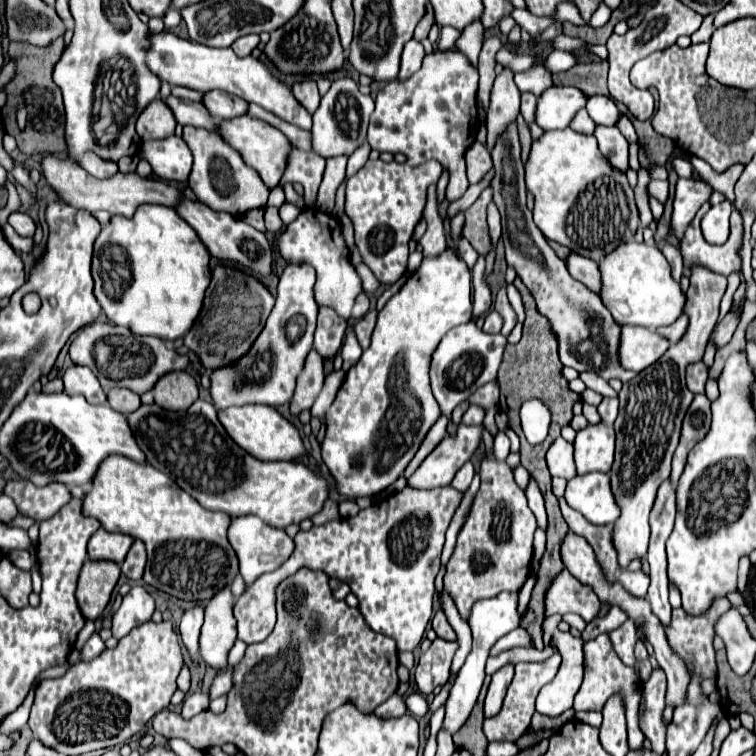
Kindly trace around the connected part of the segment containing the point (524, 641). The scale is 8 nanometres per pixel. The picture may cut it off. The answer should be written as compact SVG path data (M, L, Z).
M521 627L514 629L500 638L490 651L490 656L496 656L514 647L533 647L533 640L527 631Z

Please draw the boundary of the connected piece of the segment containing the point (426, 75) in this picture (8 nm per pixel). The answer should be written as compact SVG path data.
M433 51L425 57L423 67L413 73L413 77L405 81L389 81L375 99L375 111L371 115L369 123L369 135L367 143L371 149L377 149L379 153L403 153L407 157L409 165L421 165L427 159L435 159L441 163L441 167L449 173L449 183L445 197L447 201L459 199L467 187L467 173L465 173L465 151L473 145L476 140L476 133L479 127L477 91L479 74L478 70L469 63L469 59L461 51Z

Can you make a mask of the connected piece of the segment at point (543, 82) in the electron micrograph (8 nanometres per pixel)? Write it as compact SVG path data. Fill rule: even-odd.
M535 57L535 65L523 73L515 73L515 83L519 87L519 91L531 91L537 97L553 85L551 81L551 73L541 65L541 57Z

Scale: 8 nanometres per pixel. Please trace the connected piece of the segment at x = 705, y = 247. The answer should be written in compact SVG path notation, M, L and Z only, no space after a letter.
M704 203L696 213L683 241L681 241L681 251L683 251L683 261L685 267L691 265L705 265L711 271L717 271L721 275L729 275L731 271L741 271L741 259L739 259L739 247L741 247L741 237L743 237L741 213L734 210L734 218L731 220L731 231L729 239L723 245L711 245L705 241L701 233L700 223L703 216L709 211L709 203Z

